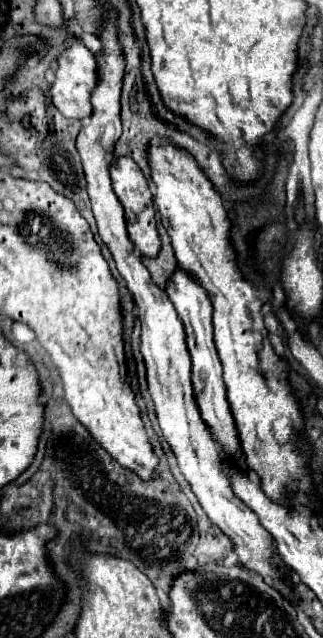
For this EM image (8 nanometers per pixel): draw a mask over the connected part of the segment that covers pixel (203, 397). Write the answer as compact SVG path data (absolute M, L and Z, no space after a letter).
M179 266L167 280L165 292L171 298L171 302L175 304L175 310L185 326L187 348L189 348L191 362L193 362L191 382L193 382L193 390L197 396L199 410L201 410L201 418L211 428L211 432L217 438L217 442L221 444L223 452L231 458L239 458L239 438L237 438L237 430L235 430L235 420L231 416L229 402L225 396L225 384L221 378L221 362L219 362L215 342L213 342L213 322L211 322L213 306L209 302L209 294L205 294L205 288L197 280L193 280L191 274L185 274L185 270L179 270Z

